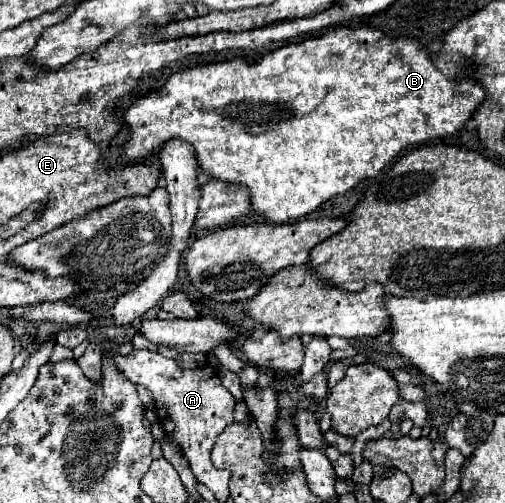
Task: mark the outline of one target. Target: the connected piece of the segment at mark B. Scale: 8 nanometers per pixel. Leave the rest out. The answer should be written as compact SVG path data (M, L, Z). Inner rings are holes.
M359 26L359 28L335 28L319 38L307 38L303 42L291 42L285 44L283 48L275 50L275 52L267 52L261 62L249 64L241 58L237 60L229 60L229 62L217 62L209 64L201 64L201 66L193 66L187 68L183 72L173 74L167 84L157 90L147 94L145 98L139 98L137 102L133 102L125 112L123 112L123 120L129 126L131 138L125 144L125 152L127 158L133 160L141 160L149 154L153 154L155 150L161 150L161 146L171 140L171 138L181 138L187 140L189 144L195 146L197 150L197 160L199 166L207 172L213 174L213 178L217 180L227 180L231 184L245 184L251 192L251 206L255 212L259 212L267 222L273 224L283 224L283 222L291 222L295 218L301 218L313 210L317 210L325 200L337 196L337 194L345 194L351 188L355 188L359 182L369 180L369 178L377 178L379 172L391 164L405 148L427 142L431 138L439 138L439 136L449 136L457 130L463 128L463 124L475 114L477 106L487 98L485 88L471 76L463 76L463 78L447 78L439 72L439 68L433 64L433 52L427 52L421 42L417 42L415 38L391 38L389 34L385 34L383 30L377 28L367 28L367 26Z

